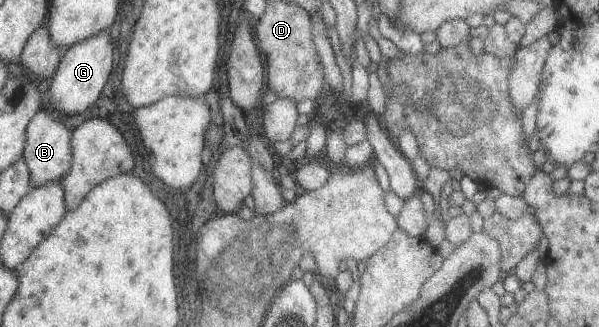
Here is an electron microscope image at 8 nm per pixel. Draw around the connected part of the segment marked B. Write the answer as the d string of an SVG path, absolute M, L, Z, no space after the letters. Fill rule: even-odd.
M41 107L25 127L24 147L21 160L26 164L31 187L42 186L46 182L56 182L69 168L71 153L69 148L72 129L62 124L63 117L47 107Z

